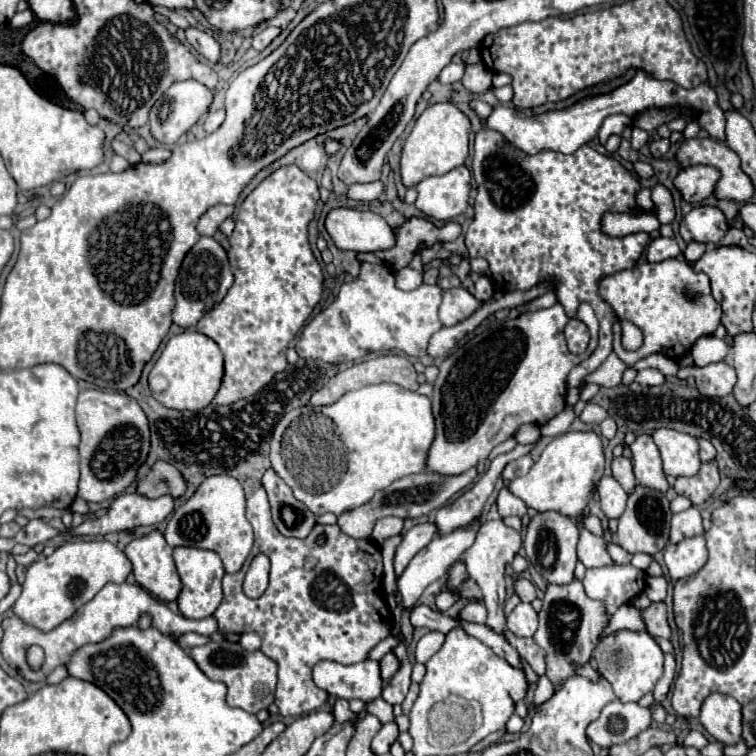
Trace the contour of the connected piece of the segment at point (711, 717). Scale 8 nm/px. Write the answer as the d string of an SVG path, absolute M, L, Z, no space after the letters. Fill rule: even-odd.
M712 692L700 708L700 722L722 744L736 744L742 732L742 706L728 694Z

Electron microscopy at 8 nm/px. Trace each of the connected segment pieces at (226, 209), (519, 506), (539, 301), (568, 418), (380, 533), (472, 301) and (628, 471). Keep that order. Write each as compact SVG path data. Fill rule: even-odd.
M216 204L216 206L208 208L200 216L200 220L198 220L198 226L196 226L198 228L198 234L202 234L202 236L214 236L216 230L218 230L218 226L226 218L230 218L232 212L234 212L234 206L228 206L228 204Z
M504 486L504 488L500 490L496 504L498 504L498 514L500 514L502 518L506 518L506 516L524 516L524 514L528 512L528 506L526 506L518 496L514 496L514 494L508 490L508 486Z
M549 291L545 295L542 295L532 302L528 302L528 304L523 304L522 306L518 306L517 309L523 313L530 310L539 310L542 308L549 308L552 305L558 302L557 296L554 291Z
M566 406L558 416L554 416L552 420L548 420L548 422L542 424L540 428L550 428L550 430L564 430L564 432L568 432L568 428L570 428L570 424L572 424L574 418L576 418L574 406Z
M388 516L388 518L376 522L376 528L372 530L372 536L370 538L376 544L382 544L386 538L398 536L398 534L402 534L402 520L396 518L396 516Z
M450 288L444 292L444 300L440 304L440 322L442 326L458 324L476 312L480 302L466 288Z
M624 456L620 458L614 458L612 462L612 476L620 482L620 486L632 494L632 488L636 488L636 478L634 478L634 472L632 472L632 462Z

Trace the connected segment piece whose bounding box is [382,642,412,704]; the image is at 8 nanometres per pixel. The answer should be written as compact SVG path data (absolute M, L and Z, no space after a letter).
M400 642L396 646L396 656L400 660L400 668L398 672L392 676L392 680L388 682L388 686L382 690L382 698L388 702L388 704L402 704L406 692L408 692L408 686L410 686L410 672L412 672L412 664L408 660L408 654L406 654L406 648L404 648L404 642Z

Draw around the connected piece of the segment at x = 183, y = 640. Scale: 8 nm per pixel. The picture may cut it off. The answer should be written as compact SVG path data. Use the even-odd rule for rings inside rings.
M188 632L188 634L182 634L180 638L176 638L176 644L184 650L190 650L194 646L202 646L206 644L210 638L208 636L202 636L202 634L194 634L194 632Z

